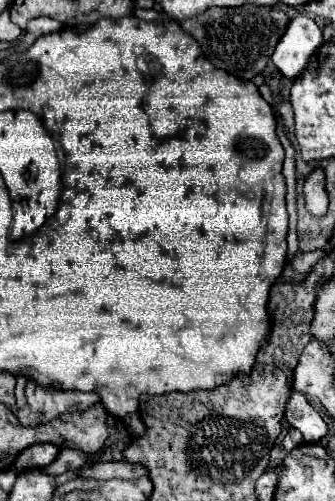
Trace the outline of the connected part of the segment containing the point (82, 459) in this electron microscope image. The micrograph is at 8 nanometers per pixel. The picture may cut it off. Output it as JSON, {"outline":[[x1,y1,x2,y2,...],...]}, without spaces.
{"outline":[[63,448,59,452,59,456,49,466,41,468,41,472,49,474,49,476,59,476,59,474,65,474,69,470,83,468,85,462,87,462,87,454,85,452,75,450,75,448]]}

